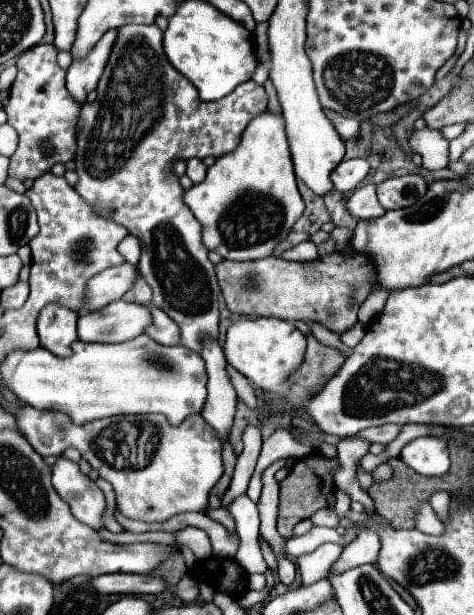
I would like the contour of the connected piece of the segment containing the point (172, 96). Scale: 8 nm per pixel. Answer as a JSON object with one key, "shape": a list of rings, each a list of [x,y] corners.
{"shape":[[[157,24],[149,26],[121,26],[105,72],[97,86],[97,100],[87,102],[81,108],[79,118],[79,146],[77,146],[77,174],[79,184],[75,190],[81,198],[101,216],[113,218],[125,226],[133,236],[141,240],[139,272],[153,290],[153,306],[161,308],[181,330],[181,344],[201,350],[201,336],[217,336],[219,322],[219,284],[215,278],[215,266],[207,258],[207,250],[201,242],[201,224],[189,212],[183,202],[183,188],[171,166],[175,160],[187,160],[193,156],[223,156],[233,152],[241,140],[253,116],[267,108],[267,94],[263,86],[247,80],[239,84],[231,94],[217,102],[201,102],[195,86],[181,76],[165,58],[163,32]]]}

